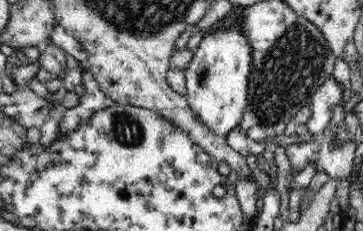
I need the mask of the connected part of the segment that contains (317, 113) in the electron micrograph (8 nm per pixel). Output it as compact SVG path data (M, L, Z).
M330 75L312 95L310 102L310 118L304 122L312 138L320 139L330 124L333 110L342 102L342 88Z

